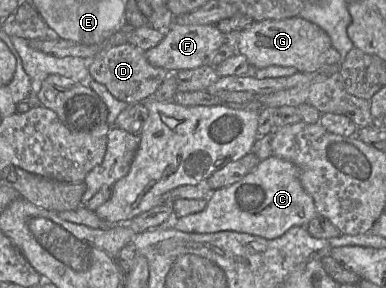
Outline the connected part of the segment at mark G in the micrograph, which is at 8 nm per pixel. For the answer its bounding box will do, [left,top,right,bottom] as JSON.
[237,16,332,72]

